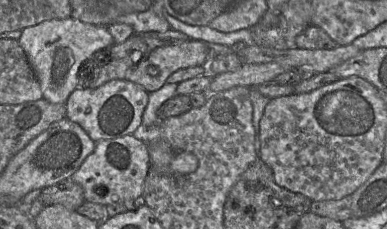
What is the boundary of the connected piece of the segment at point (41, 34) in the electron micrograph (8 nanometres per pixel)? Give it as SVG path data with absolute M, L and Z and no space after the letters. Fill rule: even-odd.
M72 17L66 19L52 19L43 21L37 25L26 27L21 30L21 36L18 40L19 45L24 50L26 57L35 72L39 81L43 98L51 103L65 104L69 95L78 88L78 73L82 64L91 58L98 51L107 51L114 40L106 26L96 26L89 23L83 23Z

